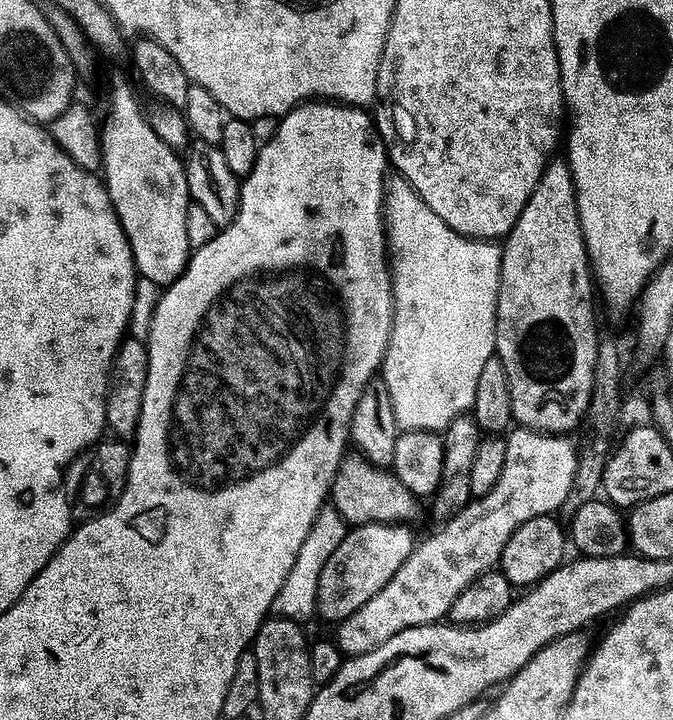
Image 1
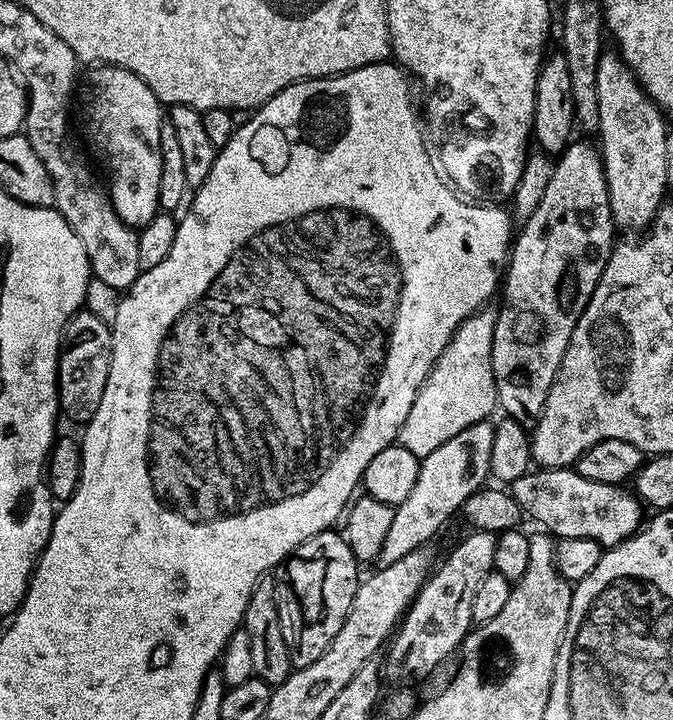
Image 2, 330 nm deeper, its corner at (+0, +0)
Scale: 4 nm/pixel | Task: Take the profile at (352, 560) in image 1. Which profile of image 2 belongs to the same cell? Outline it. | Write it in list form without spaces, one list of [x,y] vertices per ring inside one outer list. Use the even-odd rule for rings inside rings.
[[[483,420],[474,422],[474,426],[466,426],[462,434],[454,434],[450,442],[442,442],[438,450],[421,459],[418,482],[414,482],[410,498],[395,505],[394,522],[390,522],[390,531],[386,534],[386,542],[382,542],[378,557],[381,565],[398,562],[398,558],[406,558],[410,550],[425,547],[428,539],[455,512],[457,515],[463,509],[466,498],[485,487],[490,476],[490,449],[493,446],[494,427],[488,420]]]

